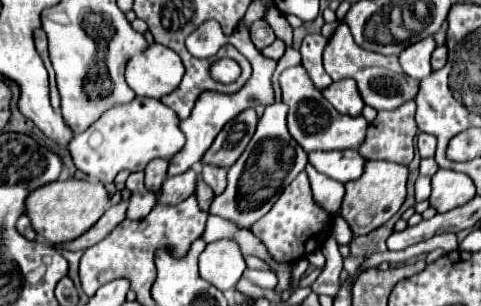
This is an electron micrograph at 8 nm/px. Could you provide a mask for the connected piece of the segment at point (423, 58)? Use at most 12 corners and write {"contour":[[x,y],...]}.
{"contour":[[426,37],[400,53],[404,73],[422,81],[432,73],[434,37]]}

